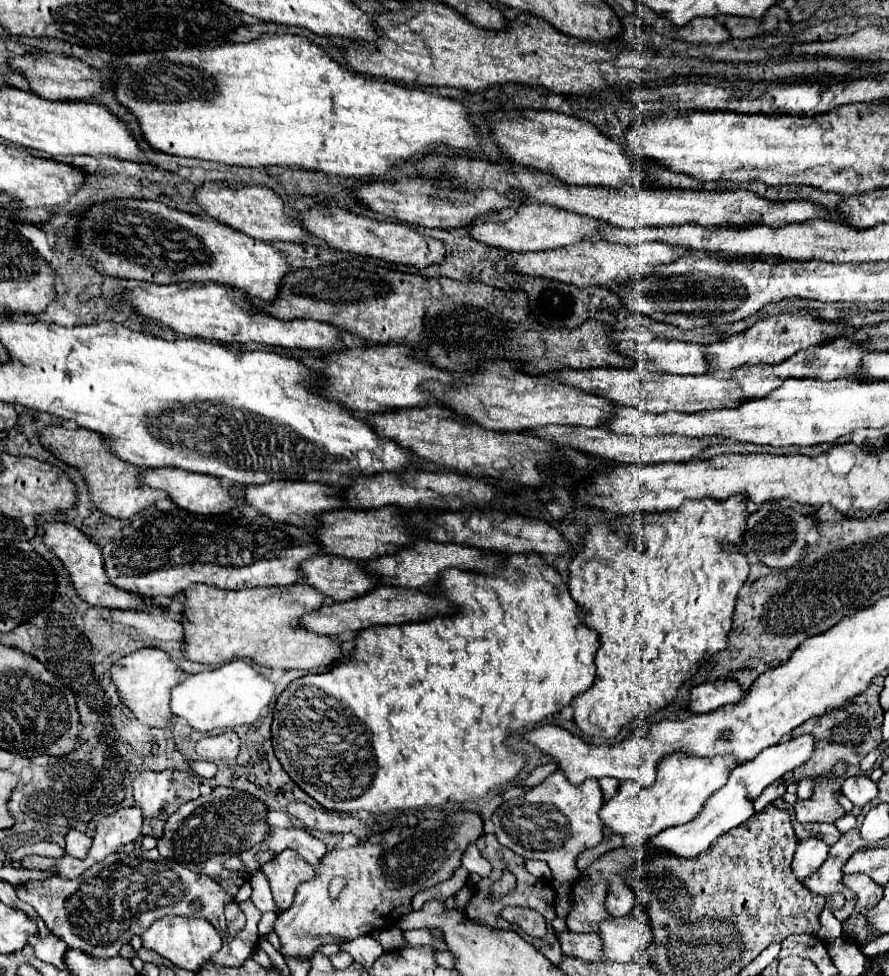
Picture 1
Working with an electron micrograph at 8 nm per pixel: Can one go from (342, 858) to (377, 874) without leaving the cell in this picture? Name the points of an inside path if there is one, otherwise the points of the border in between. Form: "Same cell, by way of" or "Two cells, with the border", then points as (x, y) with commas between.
Same cell, by way of (366, 864)

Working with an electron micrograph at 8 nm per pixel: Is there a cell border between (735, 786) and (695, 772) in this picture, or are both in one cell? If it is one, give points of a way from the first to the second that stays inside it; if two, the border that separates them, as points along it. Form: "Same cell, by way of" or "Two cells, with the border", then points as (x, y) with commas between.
Two cells, with the border (680, 825), (688, 823), (688, 821), (691, 821), (700, 813), (706, 799), (725, 785), (728, 775), (739, 765), (739, 762)

